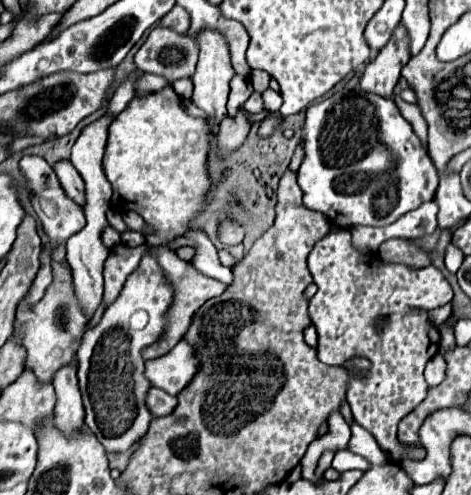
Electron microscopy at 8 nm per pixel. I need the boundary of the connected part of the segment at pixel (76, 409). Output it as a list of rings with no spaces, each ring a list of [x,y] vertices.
[[[76,356],[74,364],[66,364],[66,368],[60,368],[54,374],[54,388],[56,388],[56,408],[54,408],[54,422],[56,426],[72,434],[74,430],[84,428],[84,408],[82,398],[78,390],[78,378],[76,378]]]

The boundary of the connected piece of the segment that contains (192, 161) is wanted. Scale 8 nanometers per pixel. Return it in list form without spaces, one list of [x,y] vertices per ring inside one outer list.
[[[172,86],[156,90],[142,98],[132,98],[126,110],[122,110],[108,130],[108,144],[104,154],[104,174],[112,184],[112,208],[118,212],[138,212],[148,226],[154,230],[146,234],[148,246],[162,246],[176,236],[182,236],[188,220],[202,210],[208,190],[208,174],[206,174],[206,154],[208,154],[208,136],[206,136],[206,120],[192,118],[184,112],[178,94]]]

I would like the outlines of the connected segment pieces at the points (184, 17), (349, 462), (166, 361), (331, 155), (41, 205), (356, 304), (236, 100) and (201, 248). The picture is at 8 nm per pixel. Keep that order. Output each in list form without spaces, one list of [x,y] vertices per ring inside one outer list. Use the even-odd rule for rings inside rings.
[[[176,4],[166,16],[162,16],[160,24],[168,26],[168,28],[174,28],[176,32],[186,32],[188,26],[190,26],[190,16],[188,16],[188,12],[182,6]]]
[[[348,449],[339,451],[339,459],[333,460],[332,467],[339,473],[347,470],[358,469],[366,471],[368,469],[368,462],[360,455],[354,454]]]
[[[180,340],[166,356],[158,360],[146,360],[144,376],[152,386],[176,396],[196,374],[198,362],[188,342]]]
[[[336,92],[306,110],[302,138],[306,156],[298,170],[298,184],[304,192],[304,206],[326,214],[336,226],[388,226],[402,214],[432,200],[438,188],[438,174],[430,156],[392,98],[366,92]]]
[[[24,156],[24,158],[20,160],[20,172],[22,172],[24,180],[26,180],[26,188],[30,190],[32,208],[34,208],[36,216],[40,218],[42,230],[44,230],[44,234],[46,234],[46,238],[48,238],[48,242],[46,242],[46,246],[44,246],[44,250],[42,250],[40,270],[38,270],[36,278],[32,280],[32,284],[30,284],[30,288],[28,288],[28,292],[26,292],[26,298],[22,298],[22,300],[18,302],[20,306],[30,306],[30,304],[36,304],[36,302],[44,296],[46,288],[50,286],[50,282],[52,282],[52,278],[54,278],[54,276],[52,276],[52,254],[54,254],[54,250],[56,250],[60,244],[64,244],[70,236],[74,236],[76,232],[80,232],[82,226],[86,224],[86,218],[84,218],[82,208],[78,208],[78,204],[74,204],[74,200],[70,200],[70,198],[66,196],[66,192],[62,192],[62,184],[60,184],[60,180],[56,180],[54,168],[52,168],[44,158],[40,158],[40,156]]]
[[[338,230],[324,236],[308,256],[308,270],[314,278],[314,284],[318,286],[318,292],[312,296],[308,306],[310,320],[318,332],[318,358],[324,364],[334,364],[334,366],[346,364],[346,360],[352,356],[364,356],[372,362],[366,376],[350,380],[348,404],[352,408],[354,420],[376,436],[378,444],[382,446],[384,452],[388,452],[388,456],[396,460],[404,460],[404,458],[424,460],[426,448],[402,446],[402,442],[396,436],[396,426],[410,410],[414,410],[414,406],[420,402],[420,398],[426,396],[428,390],[422,372],[426,362],[438,352],[440,334],[438,328],[432,322],[428,322],[426,312],[452,300],[452,288],[446,282],[444,274],[434,266],[426,266],[416,272],[404,264],[382,264],[376,254],[360,254],[358,250],[352,248],[348,230]],[[378,316],[386,318],[382,334],[376,334]]]
[[[234,76],[230,82],[230,100],[228,100],[228,115],[236,116],[236,108],[242,104],[242,98],[248,98],[252,94],[252,84],[246,78]]]
[[[188,228],[184,236],[194,240],[194,244],[196,244],[194,246],[196,254],[192,258],[192,264],[198,266],[202,274],[206,274],[210,278],[216,278],[216,280],[220,280],[224,284],[230,284],[232,282],[232,270],[222,266],[222,262],[218,258],[218,250],[212,244],[212,240],[208,238],[208,234],[204,230],[200,230],[200,228]]]

